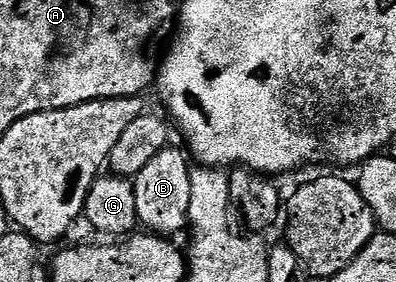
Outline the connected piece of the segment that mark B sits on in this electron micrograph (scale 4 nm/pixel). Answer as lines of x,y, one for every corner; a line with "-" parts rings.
168,146
160,150
160,154
156,154
156,158
152,158
152,162
148,162
148,166
144,166
144,170
140,170
140,174
133,177
139,225
147,233
167,238
173,237
173,232
178,232
181,228
183,231
189,225
188,206
192,202
192,164
181,147
174,147

